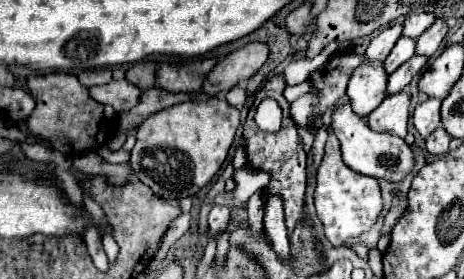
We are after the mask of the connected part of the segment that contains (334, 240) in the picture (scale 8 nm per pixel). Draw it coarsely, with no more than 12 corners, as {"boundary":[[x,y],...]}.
{"boundary":[[328,135],[314,201],[334,247],[376,225],[376,177],[352,171]]}

